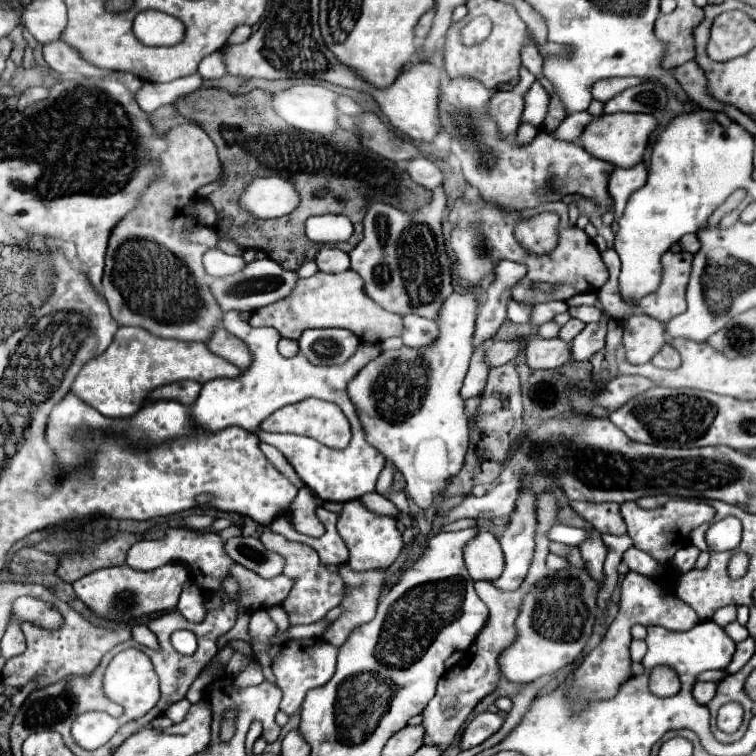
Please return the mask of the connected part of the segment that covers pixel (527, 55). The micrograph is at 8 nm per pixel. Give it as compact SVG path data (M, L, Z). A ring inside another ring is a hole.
M529 35L529 41L531 41L531 43L527 43L527 45L523 47L523 51L521 51L521 61L523 61L523 65L539 79L539 77L543 77L543 75L541 75L541 63L543 63L543 57L541 57L537 45L535 45L533 35Z

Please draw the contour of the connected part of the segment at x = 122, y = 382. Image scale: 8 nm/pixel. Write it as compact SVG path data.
M119 327L109 349L99 357L91 359L77 375L71 385L71 391L97 409L101 415L111 419L123 419L135 415L147 393L155 387L193 379L199 383L207 383L217 377L237 377L241 373L239 367L225 361L223 357L213 355L205 343L199 341L177 341L177 339L161 339L151 335L141 327Z

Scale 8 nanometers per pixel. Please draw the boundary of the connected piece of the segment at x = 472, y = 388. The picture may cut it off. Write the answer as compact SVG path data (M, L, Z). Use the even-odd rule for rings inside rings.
M485 343L473 353L473 359L471 359L471 365L469 365L469 371L467 371L467 377L463 381L463 387L459 391L461 399L471 399L471 397L477 397L483 393L483 387L485 387L485 381L487 381L487 375L489 375L489 367L485 363Z

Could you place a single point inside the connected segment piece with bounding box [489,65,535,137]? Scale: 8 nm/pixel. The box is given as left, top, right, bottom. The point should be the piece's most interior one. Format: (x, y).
(506, 107)

